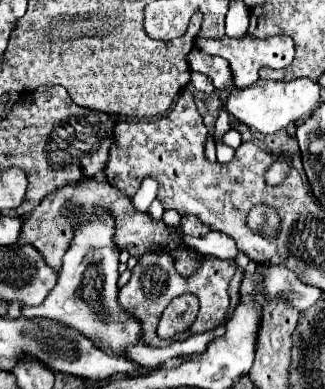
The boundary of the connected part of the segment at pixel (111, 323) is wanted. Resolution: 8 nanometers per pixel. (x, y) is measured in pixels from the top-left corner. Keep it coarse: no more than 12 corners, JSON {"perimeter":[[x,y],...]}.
{"perimeter":[[114,220],[76,230],[58,284],[26,318],[50,318],[146,368],[198,354],[226,326],[166,348],[140,342],[116,302]]}

